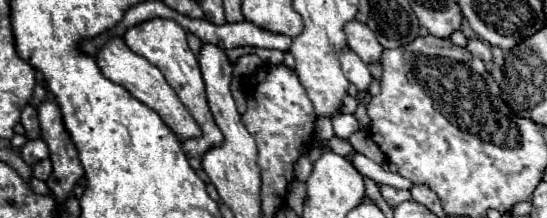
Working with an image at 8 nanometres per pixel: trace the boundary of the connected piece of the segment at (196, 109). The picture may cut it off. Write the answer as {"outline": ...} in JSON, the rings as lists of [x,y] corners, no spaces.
{"outline":[[[152,18],[152,20],[146,20],[146,22],[140,22],[132,28],[128,28],[124,32],[124,42],[126,46],[144,56],[148,62],[152,62],[156,68],[160,68],[160,72],[164,74],[166,82],[176,90],[176,94],[180,96],[182,104],[186,106],[186,110],[194,116],[194,120],[198,122],[198,126],[202,128],[204,136],[202,138],[196,138],[196,140],[186,140],[184,142],[184,152],[188,156],[200,156],[204,154],[208,148],[212,148],[212,144],[220,144],[222,140],[222,132],[218,130],[214,118],[212,118],[212,112],[208,108],[208,102],[206,102],[206,90],[204,90],[204,80],[202,80],[202,74],[200,74],[200,68],[198,68],[198,60],[194,56],[194,52],[188,48],[188,42],[186,42],[186,32],[182,26],[178,26],[174,20],[170,18]]]}

